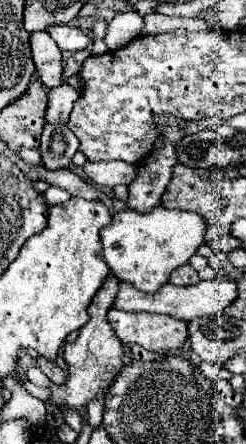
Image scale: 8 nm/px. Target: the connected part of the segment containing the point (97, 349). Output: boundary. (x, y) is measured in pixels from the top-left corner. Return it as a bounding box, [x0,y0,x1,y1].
[19,275,123,409]

